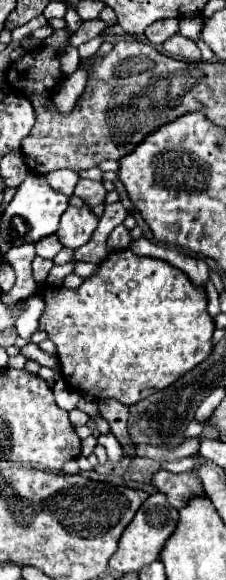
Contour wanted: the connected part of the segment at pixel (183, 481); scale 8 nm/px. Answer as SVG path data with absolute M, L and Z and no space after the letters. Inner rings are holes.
M158 470L152 474L152 486L156 492L162 492L168 498L168 504L174 508L186 506L190 496L204 494L204 488L200 486L200 478L196 478L196 472L166 472Z

